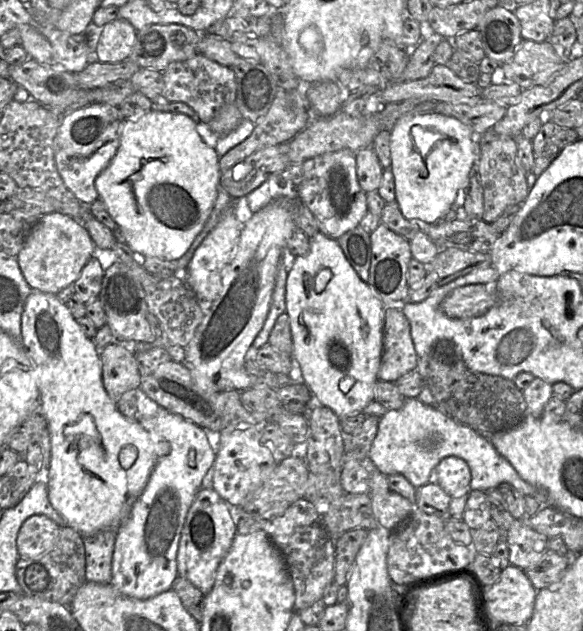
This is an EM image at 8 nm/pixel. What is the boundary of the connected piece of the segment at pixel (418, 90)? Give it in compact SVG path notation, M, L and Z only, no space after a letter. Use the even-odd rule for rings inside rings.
M434 65L429 75L413 81L397 81L381 92L383 106L410 99L452 102L481 96L481 88L458 77L447 65Z

